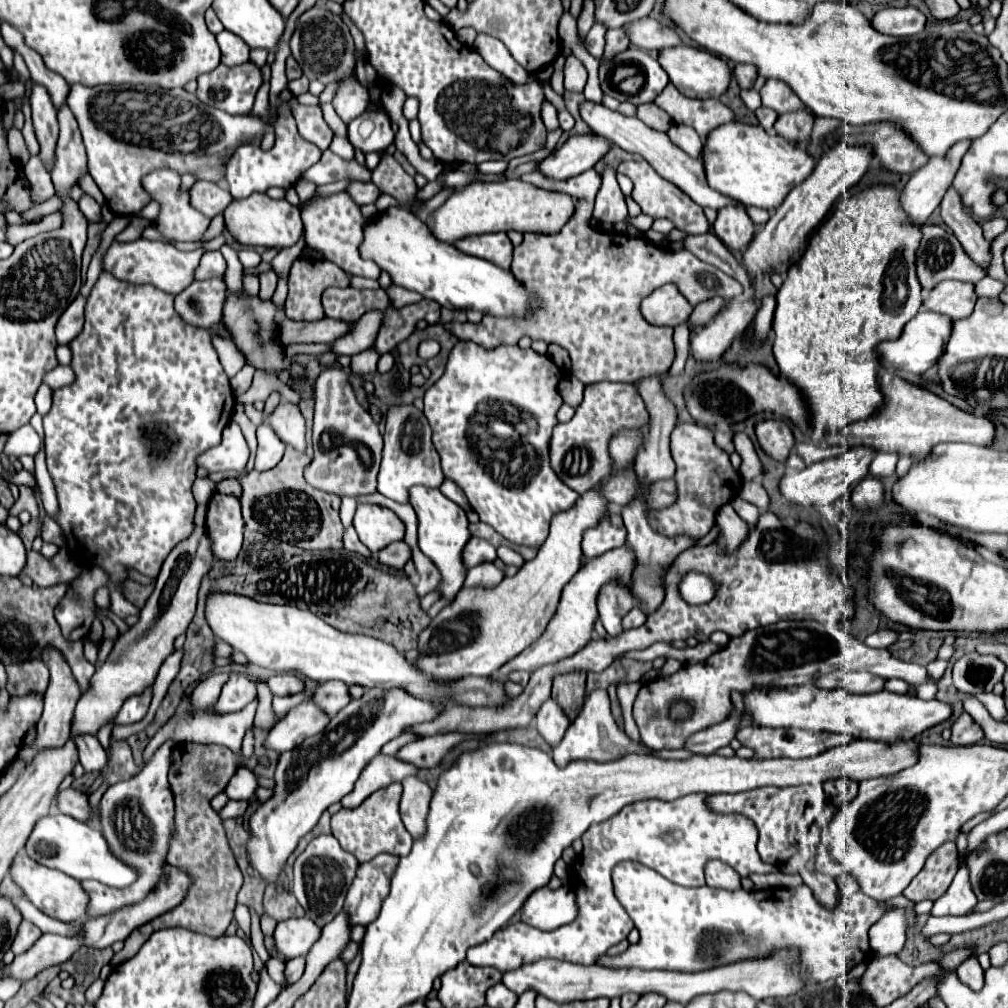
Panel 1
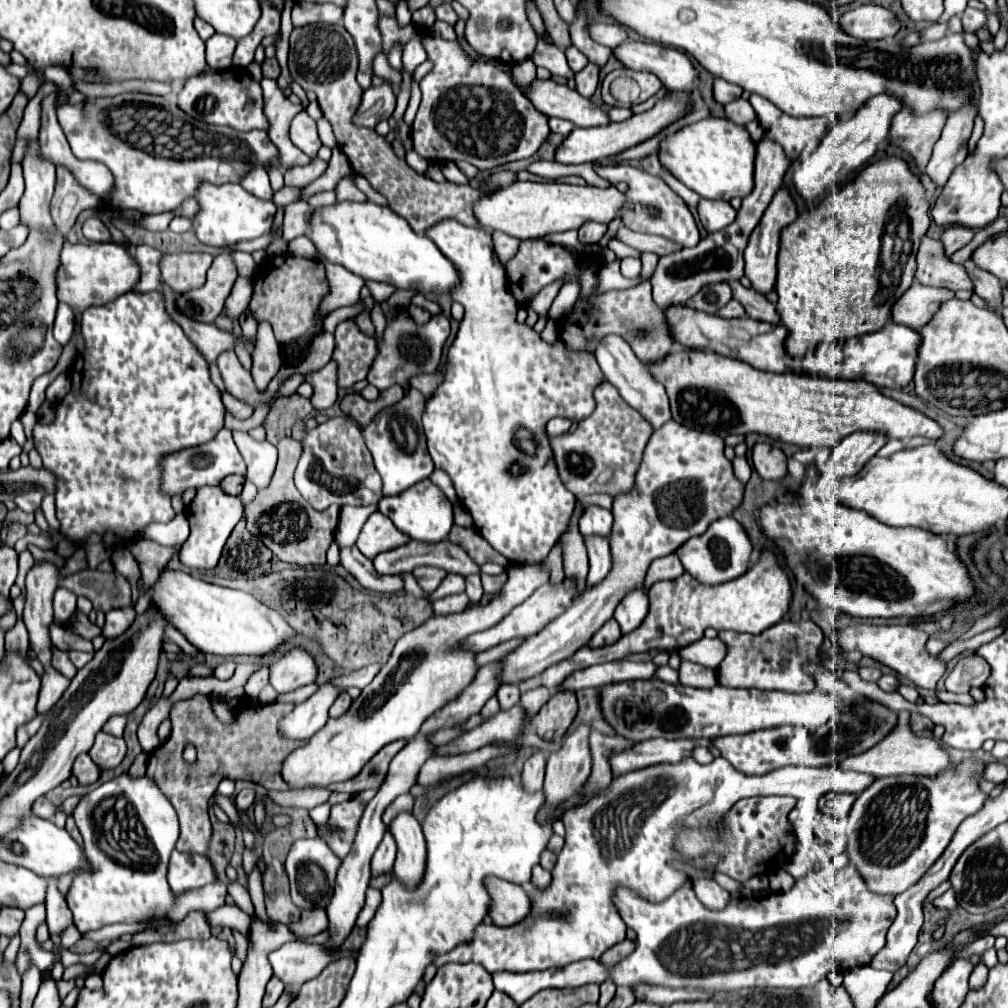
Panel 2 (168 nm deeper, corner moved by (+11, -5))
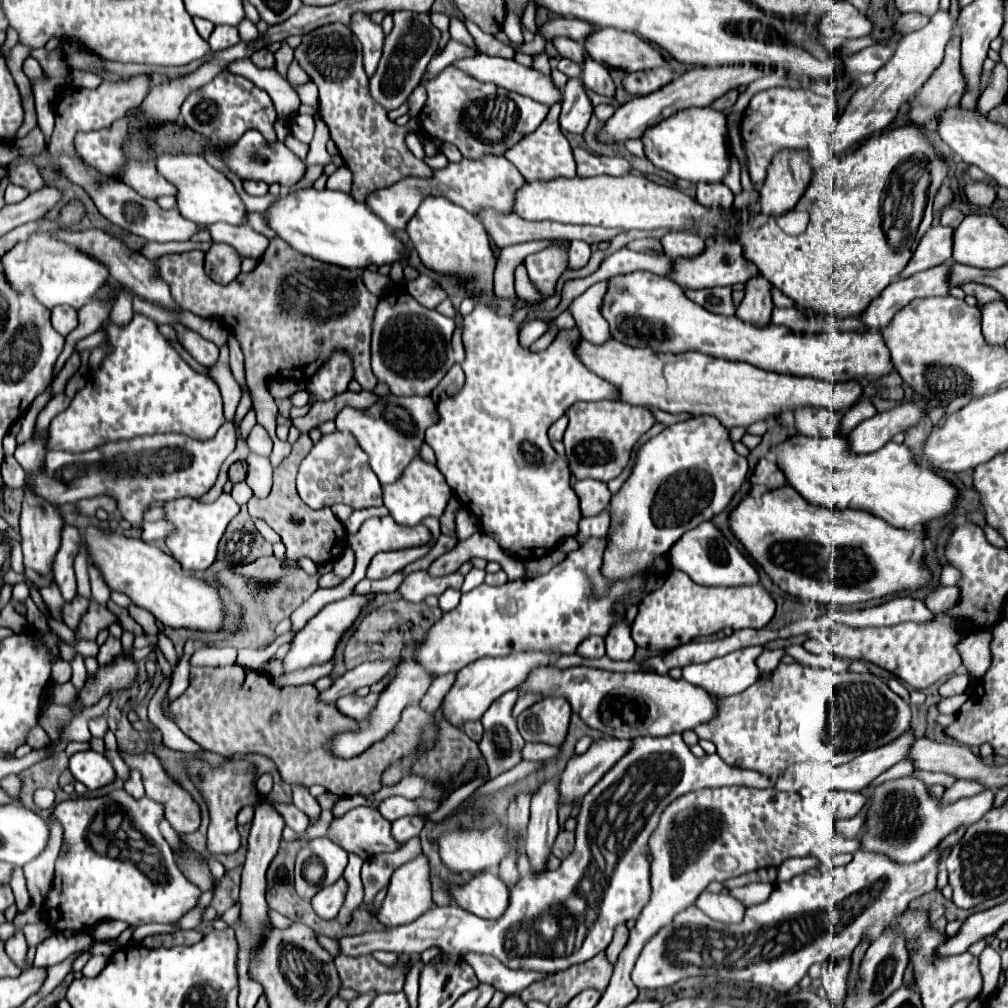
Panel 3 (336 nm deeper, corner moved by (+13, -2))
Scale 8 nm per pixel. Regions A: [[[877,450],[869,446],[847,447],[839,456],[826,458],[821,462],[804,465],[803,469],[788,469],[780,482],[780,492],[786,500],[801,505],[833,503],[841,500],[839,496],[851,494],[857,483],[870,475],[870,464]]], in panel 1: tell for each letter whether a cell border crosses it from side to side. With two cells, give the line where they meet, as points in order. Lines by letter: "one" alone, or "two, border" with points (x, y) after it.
A: one

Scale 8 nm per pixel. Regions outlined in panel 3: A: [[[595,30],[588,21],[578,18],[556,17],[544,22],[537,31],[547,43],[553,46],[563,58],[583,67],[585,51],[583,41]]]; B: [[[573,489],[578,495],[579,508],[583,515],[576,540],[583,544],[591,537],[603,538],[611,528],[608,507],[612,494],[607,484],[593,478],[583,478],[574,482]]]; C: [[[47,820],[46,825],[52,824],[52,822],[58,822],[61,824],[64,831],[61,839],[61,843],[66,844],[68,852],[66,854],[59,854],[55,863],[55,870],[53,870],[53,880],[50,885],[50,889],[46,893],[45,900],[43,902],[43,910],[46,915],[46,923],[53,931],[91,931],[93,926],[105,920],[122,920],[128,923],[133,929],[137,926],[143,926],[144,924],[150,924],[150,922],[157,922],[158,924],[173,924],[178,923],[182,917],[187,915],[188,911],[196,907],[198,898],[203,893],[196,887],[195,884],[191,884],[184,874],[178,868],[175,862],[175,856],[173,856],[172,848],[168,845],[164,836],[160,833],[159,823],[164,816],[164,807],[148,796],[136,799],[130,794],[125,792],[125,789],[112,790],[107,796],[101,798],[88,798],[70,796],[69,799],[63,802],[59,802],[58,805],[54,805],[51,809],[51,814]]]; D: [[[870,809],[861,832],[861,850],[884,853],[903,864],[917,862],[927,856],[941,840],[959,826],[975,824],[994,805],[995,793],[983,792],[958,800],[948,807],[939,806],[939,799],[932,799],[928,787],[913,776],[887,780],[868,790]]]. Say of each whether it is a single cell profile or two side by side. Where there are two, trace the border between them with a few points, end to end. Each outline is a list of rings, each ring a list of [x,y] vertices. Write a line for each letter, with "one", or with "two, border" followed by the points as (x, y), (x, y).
A: two, border (552, 41), (558, 36), (565, 36), (582, 43)
B: two, border (607, 509), (599, 511), (594, 515), (583, 516)
C: one
D: one

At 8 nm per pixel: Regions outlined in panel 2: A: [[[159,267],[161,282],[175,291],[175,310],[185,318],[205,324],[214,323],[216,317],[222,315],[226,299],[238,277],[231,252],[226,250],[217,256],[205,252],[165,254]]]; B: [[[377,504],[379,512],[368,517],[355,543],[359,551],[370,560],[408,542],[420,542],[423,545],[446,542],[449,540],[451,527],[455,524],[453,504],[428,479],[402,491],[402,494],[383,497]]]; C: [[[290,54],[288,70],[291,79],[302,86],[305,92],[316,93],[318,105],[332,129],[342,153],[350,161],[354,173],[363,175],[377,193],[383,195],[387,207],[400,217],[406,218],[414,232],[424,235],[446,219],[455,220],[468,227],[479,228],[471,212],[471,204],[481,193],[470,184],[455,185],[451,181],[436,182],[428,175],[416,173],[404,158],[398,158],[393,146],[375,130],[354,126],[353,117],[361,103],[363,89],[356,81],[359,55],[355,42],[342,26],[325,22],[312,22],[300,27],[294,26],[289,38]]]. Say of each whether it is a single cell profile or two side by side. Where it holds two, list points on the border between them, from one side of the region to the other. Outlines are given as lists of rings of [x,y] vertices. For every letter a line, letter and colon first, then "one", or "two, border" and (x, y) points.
A: two, border (214, 256), (206, 271), (205, 281), (201, 286), (175, 294)
B: two, border (378, 512), (383, 513), (411, 541)
C: one

